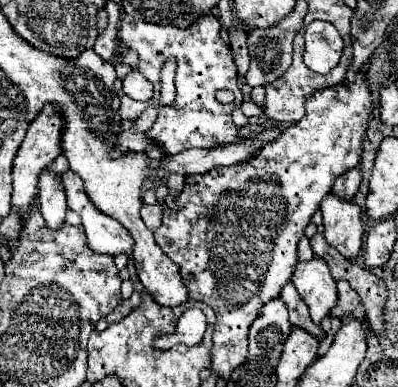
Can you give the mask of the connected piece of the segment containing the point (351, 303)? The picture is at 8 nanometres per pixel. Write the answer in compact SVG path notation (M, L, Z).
M345 280L337 282L337 292L339 292L339 300L331 310L331 316L343 318L343 316L353 314L357 310L357 306L359 306L359 294Z

